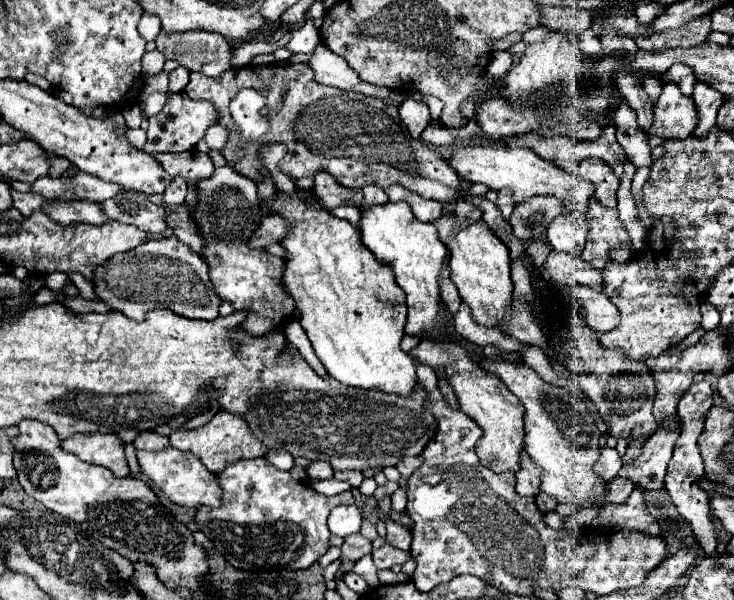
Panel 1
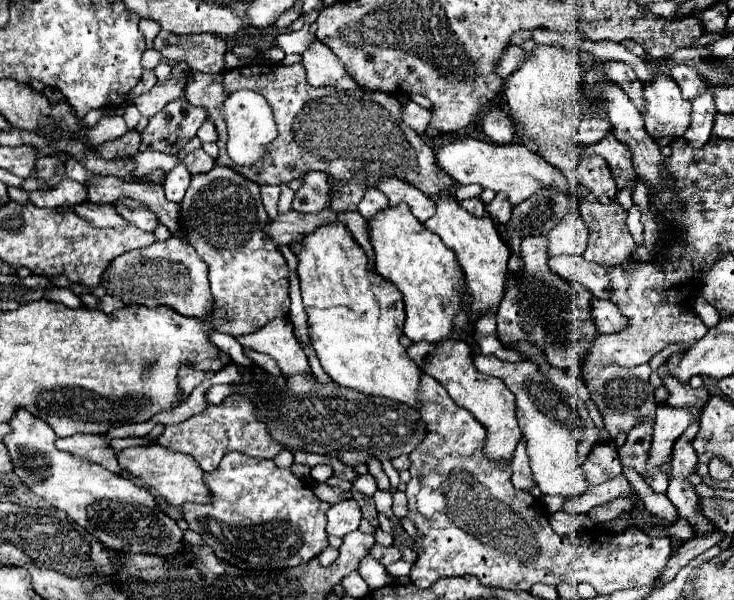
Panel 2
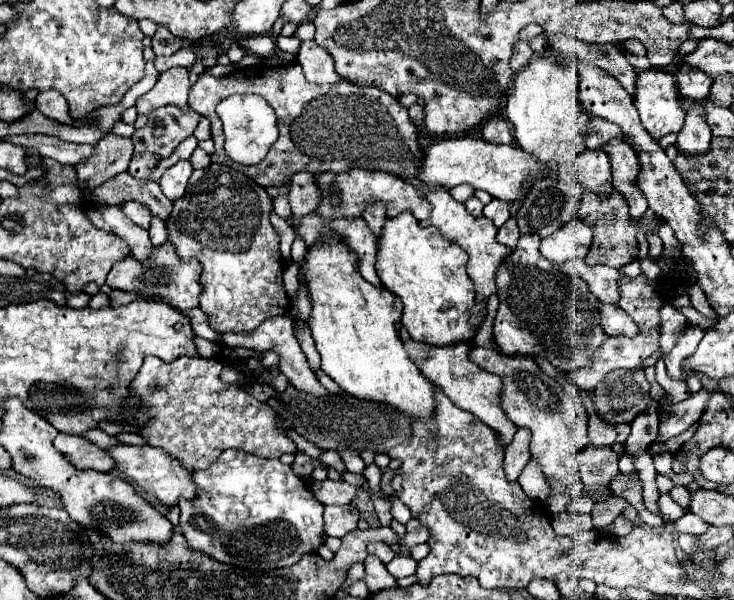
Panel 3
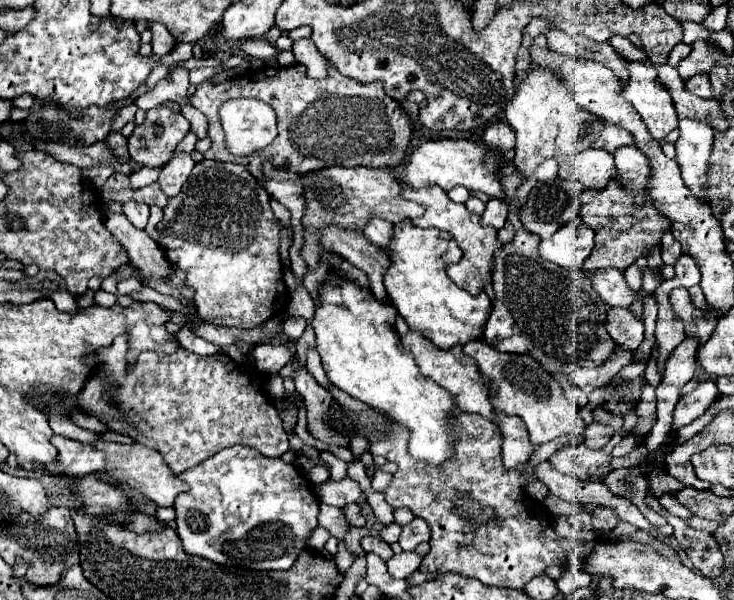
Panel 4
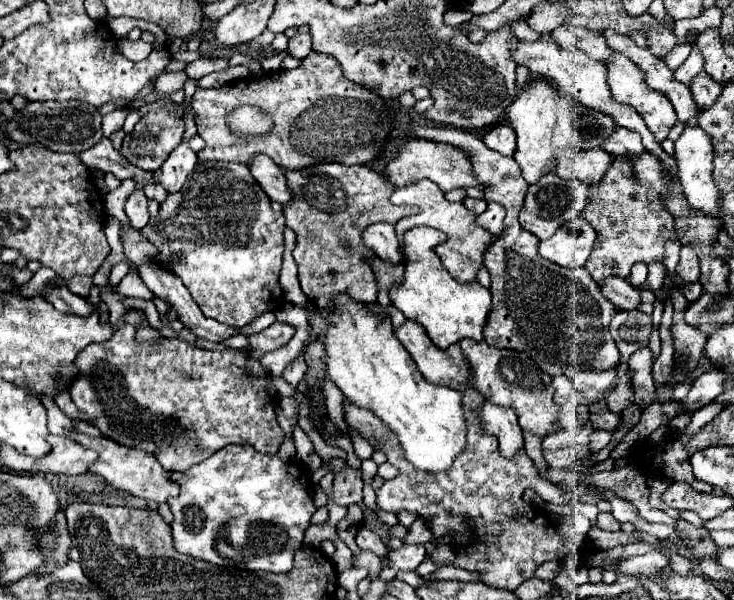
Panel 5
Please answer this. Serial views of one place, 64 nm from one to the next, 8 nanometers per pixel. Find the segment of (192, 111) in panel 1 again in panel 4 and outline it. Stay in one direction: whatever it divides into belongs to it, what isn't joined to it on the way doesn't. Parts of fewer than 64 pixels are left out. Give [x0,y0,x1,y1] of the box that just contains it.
[128,106,190,168]

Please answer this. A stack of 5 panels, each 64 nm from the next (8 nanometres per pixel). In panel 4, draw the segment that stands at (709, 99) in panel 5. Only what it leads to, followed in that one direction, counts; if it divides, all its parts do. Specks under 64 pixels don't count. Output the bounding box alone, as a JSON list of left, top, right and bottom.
[686,74,714,98]

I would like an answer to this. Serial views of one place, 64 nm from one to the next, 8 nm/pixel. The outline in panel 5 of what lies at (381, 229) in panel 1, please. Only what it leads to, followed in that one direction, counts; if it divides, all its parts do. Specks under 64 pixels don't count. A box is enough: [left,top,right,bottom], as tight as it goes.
[392,228,492,348]

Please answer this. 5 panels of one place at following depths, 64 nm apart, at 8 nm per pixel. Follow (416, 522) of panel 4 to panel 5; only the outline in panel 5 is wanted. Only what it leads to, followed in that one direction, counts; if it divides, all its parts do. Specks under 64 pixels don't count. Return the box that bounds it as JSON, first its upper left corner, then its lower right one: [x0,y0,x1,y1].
[403,517,433,544]

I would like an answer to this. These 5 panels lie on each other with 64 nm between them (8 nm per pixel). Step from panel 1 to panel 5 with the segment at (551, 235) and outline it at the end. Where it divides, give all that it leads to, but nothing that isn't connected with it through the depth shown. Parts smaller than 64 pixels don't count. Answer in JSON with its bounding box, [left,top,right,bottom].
[538,216,594,268]

